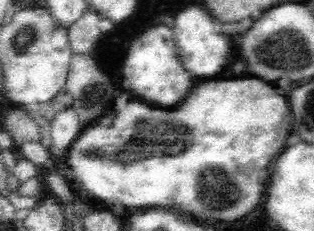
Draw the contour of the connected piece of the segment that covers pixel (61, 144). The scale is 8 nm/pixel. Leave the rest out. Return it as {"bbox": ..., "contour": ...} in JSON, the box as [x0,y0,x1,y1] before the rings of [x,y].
{"bbox":[50,108,82,156],"contour":[[[72,108],[59,112],[50,120],[50,134],[52,139],[51,156],[64,156],[71,148],[71,144],[82,133],[82,126]]]}

